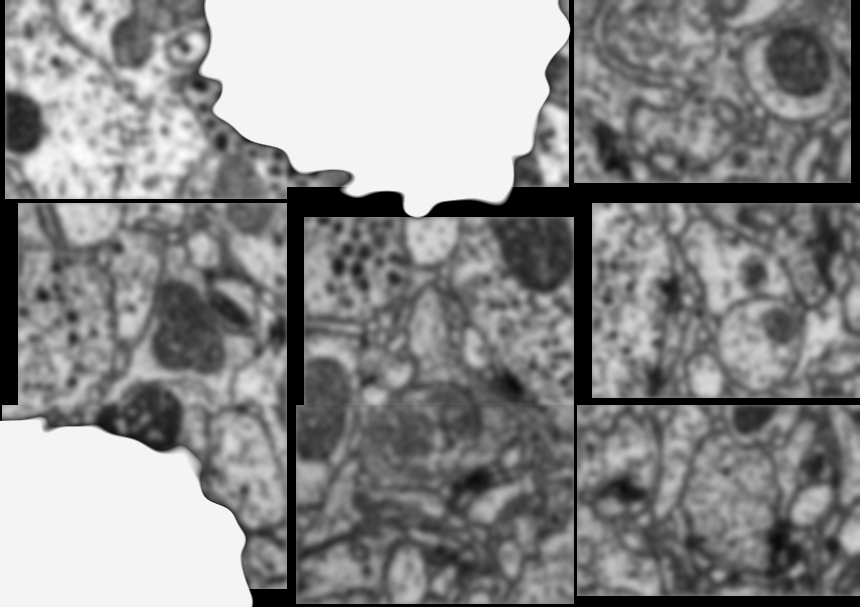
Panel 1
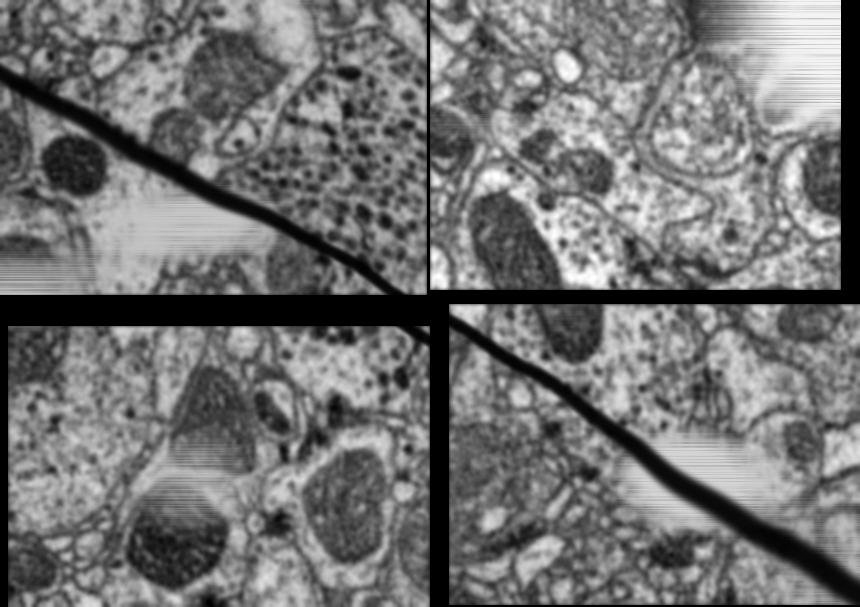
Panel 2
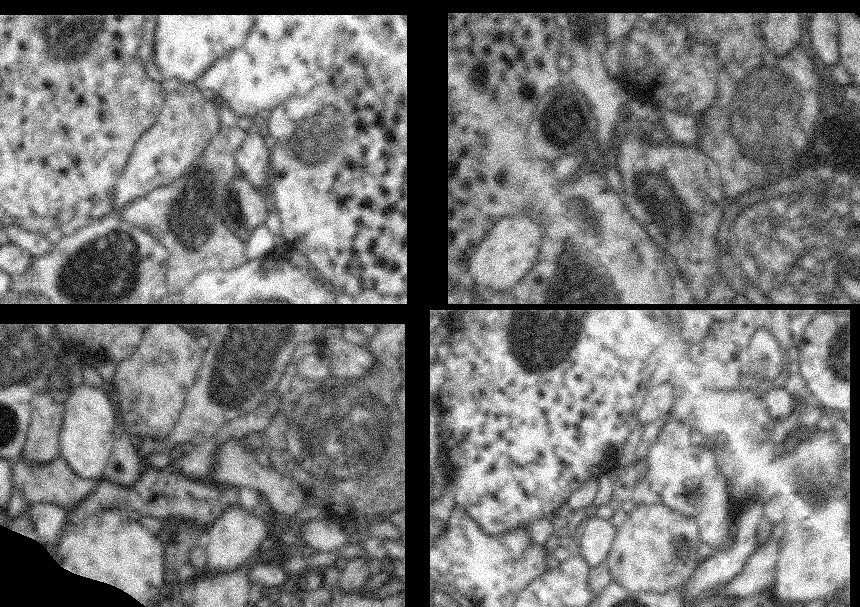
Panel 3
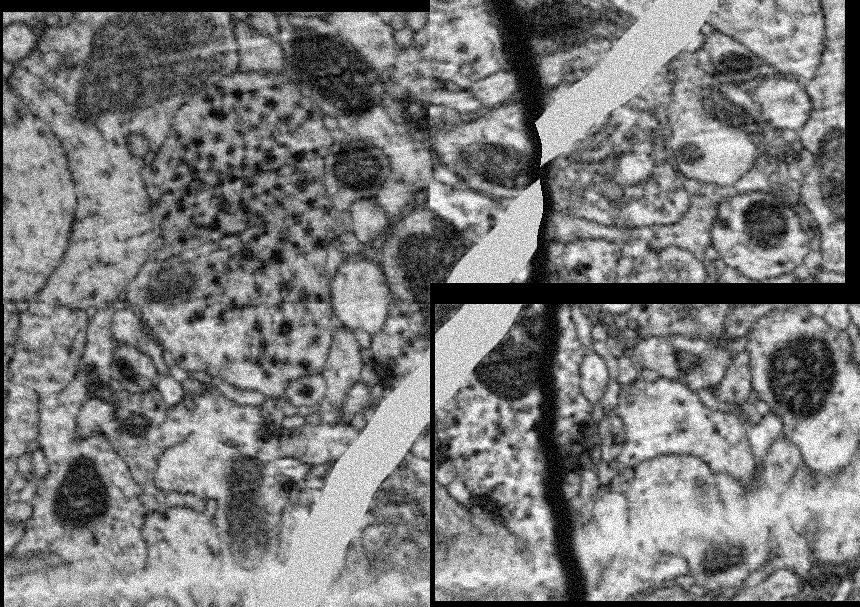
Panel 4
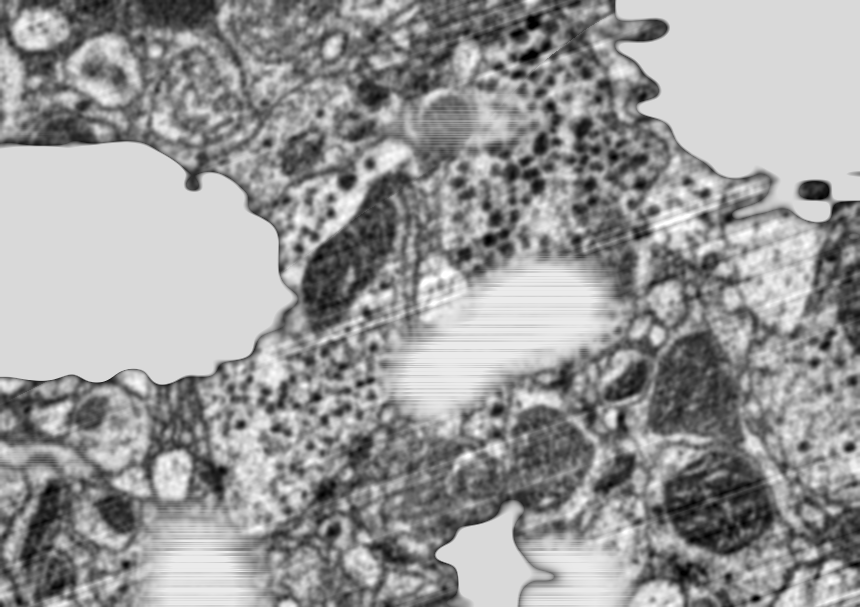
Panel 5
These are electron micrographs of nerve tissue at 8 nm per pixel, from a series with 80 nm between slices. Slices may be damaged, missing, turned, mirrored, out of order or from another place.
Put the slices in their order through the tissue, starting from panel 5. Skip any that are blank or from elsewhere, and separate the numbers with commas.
5, 2, 1, 3, 4

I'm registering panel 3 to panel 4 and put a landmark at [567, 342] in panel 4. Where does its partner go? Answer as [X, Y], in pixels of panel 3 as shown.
[647, 364]

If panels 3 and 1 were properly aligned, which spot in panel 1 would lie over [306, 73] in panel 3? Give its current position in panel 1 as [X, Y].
[188, 149]

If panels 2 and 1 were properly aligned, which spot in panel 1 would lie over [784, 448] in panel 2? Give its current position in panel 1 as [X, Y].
[766, 330]

